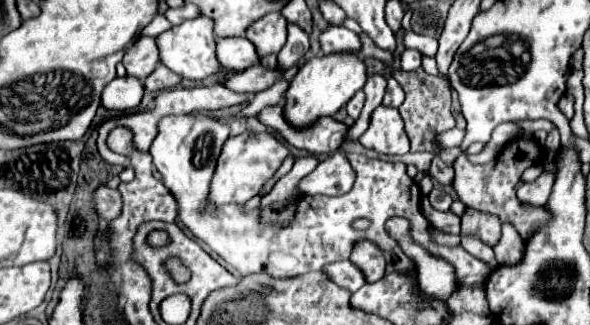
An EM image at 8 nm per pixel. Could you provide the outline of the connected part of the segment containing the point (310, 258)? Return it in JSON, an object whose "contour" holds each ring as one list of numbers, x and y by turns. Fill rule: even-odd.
{"contour":[[202,113,166,115,158,121,158,135,152,141,152,157,156,169,164,177,164,185,174,193,178,201,180,221,192,231,194,237,208,243,212,251,216,251,226,263,234,265,242,275,266,271,272,277,294,277,308,271,320,271,328,263,348,259,354,245,360,241,370,241,378,245,378,249,388,253,394,247,394,239,386,235,384,223,390,217,406,217,412,223,414,239,432,255,450,261,456,267,456,277,462,285,486,281,490,267,482,259,472,257,460,245,442,247,432,241,428,219,420,213,420,187,406,175,404,163,386,163,382,159,368,159,364,155,350,155,350,165,356,171,354,187,338,197,300,197,292,227,262,225,258,221,258,209,246,215,242,213,240,205,226,205,224,219,214,219,212,215,206,215,204,211,208,187,212,181,216,159,228,135,230,127,224,121,206,117],[358,217,370,219,370,229,352,229,350,225]]}

